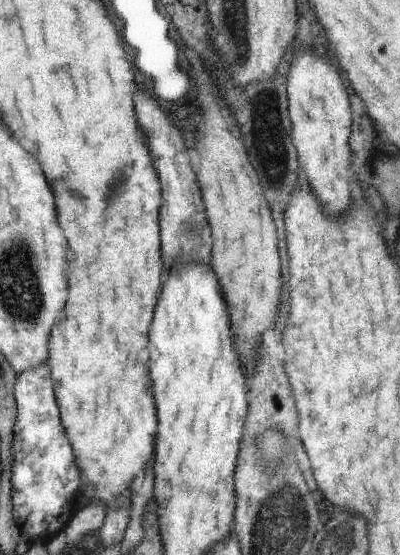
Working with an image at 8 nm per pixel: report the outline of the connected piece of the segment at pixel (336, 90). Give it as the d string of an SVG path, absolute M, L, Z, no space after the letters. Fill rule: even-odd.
M303 51L294 57L289 69L289 79L287 79L287 93L289 93L289 113L291 113L291 123L293 123L293 143L299 153L301 167L307 175L307 181L311 185L311 191L323 205L325 213L331 217L337 217L345 213L351 207L351 171L349 171L349 135L351 135L351 107L349 107L349 97L339 73L335 67L319 59L313 51Z

